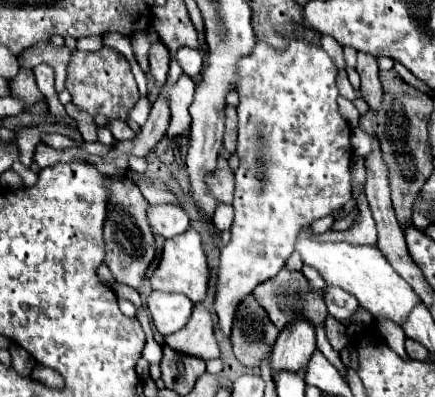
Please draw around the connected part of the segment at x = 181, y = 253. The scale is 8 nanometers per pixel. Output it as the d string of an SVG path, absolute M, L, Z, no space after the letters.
M189 229L181 235L165 241L163 257L161 257L161 263L151 277L151 285L157 291L183 293L193 303L205 299L207 285L209 285L209 263L207 263L207 255L205 255L205 249L203 249L203 241L201 241L201 237L195 229Z

